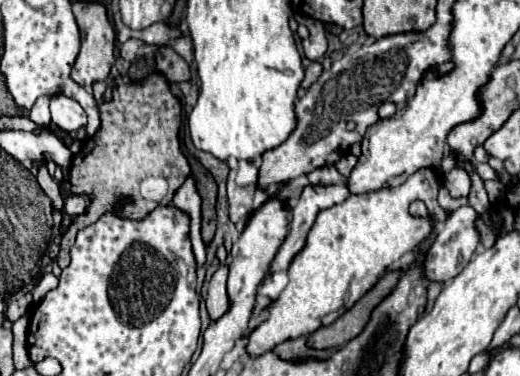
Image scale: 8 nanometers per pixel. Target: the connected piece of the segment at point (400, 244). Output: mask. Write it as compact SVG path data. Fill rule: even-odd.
M421 168L397 188L349 196L343 204L319 212L307 234L305 248L295 256L287 270L289 284L279 298L267 306L269 316L247 336L247 354L257 358L285 340L309 336L321 326L333 324L343 312L347 312L377 284L393 262L405 252L419 248L419 244L431 234L435 222L447 220L447 212L437 202L439 188L439 172L435 168ZM413 200L423 200L427 204L427 218L415 218L409 214L409 204Z

